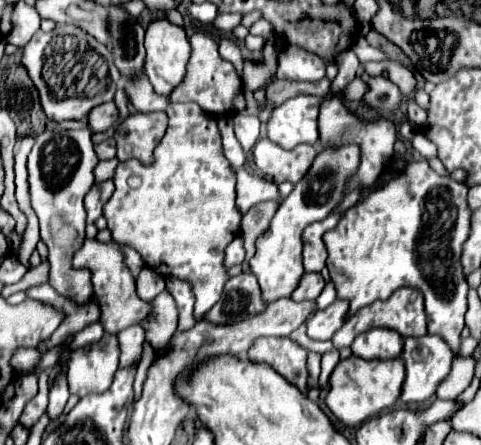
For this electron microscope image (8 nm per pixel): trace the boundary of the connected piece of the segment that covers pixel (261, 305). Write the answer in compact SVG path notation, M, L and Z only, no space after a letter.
M244 271L226 283L222 299L210 309L210 313L206 313L204 319L226 325L252 317L254 313L262 313L262 309L266 309L266 303L262 299L258 279L254 273Z

